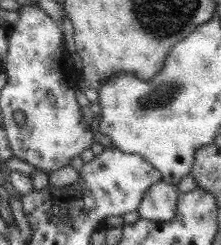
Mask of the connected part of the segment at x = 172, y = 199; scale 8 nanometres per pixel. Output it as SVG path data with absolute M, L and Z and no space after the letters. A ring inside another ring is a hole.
M159 180L148 187L136 212L140 219L169 221L176 216L180 200L176 182L172 180L172 183L165 183Z

